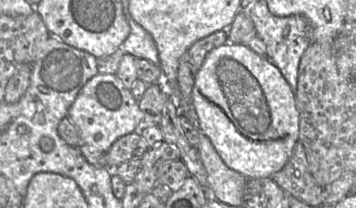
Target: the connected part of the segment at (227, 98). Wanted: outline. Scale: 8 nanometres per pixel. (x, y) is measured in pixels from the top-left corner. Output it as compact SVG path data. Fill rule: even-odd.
M226 43L207 53L194 79L192 104L200 131L210 139L223 162L247 179L269 178L280 171L299 141L299 112L295 93L266 56L258 55L243 44Z

